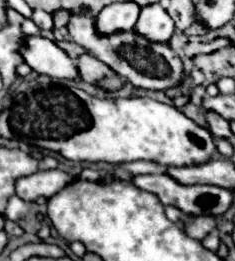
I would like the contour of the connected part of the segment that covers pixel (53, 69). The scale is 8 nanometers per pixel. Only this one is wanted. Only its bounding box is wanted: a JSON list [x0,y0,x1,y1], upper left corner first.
[19,36,77,80]

